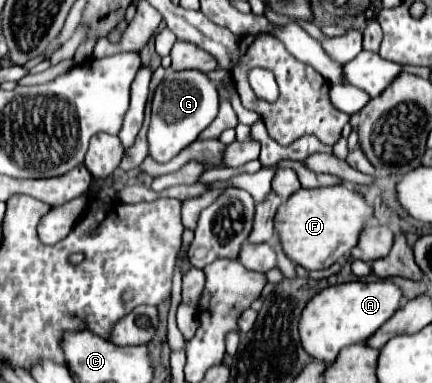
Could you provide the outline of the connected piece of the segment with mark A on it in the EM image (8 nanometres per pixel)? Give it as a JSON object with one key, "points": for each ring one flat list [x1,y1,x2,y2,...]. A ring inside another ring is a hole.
{"points":[[352,281,352,283,340,283,326,287,310,303,306,305,306,311,302,311,300,319,300,339,306,351,330,365,336,361,338,353,354,343,368,341,402,305,402,289,390,281]]}

